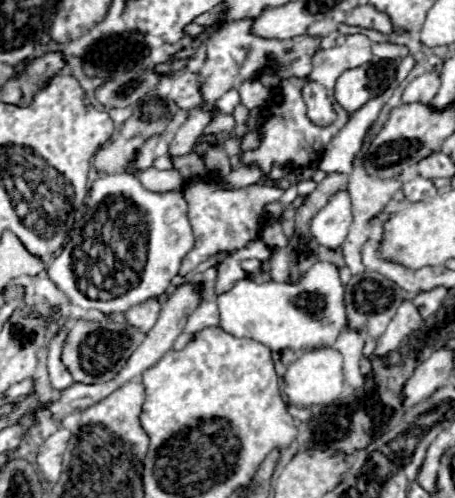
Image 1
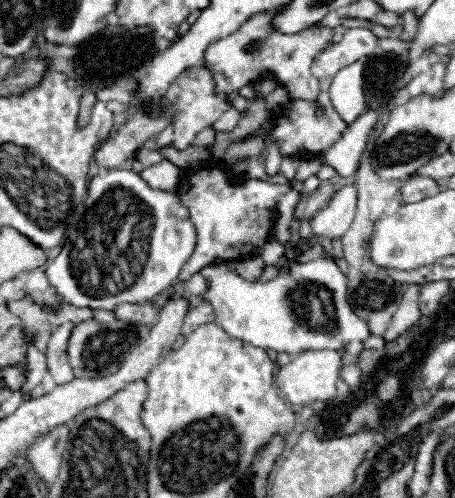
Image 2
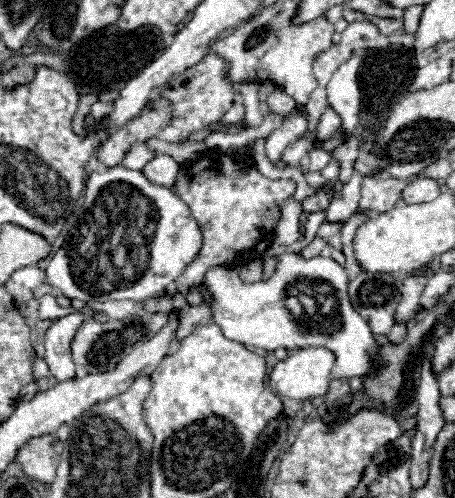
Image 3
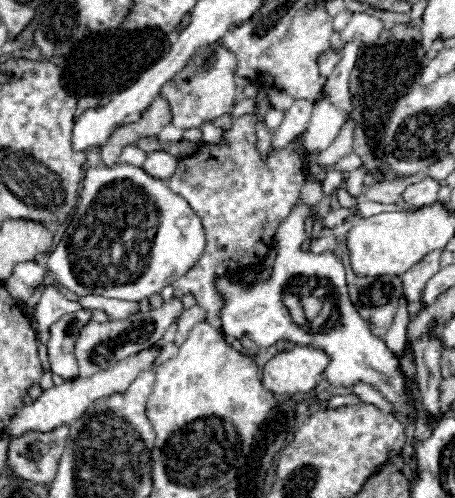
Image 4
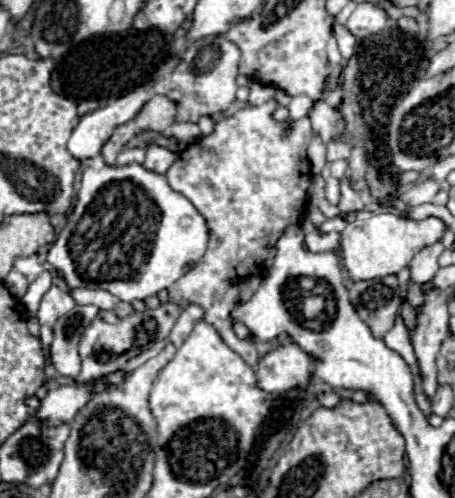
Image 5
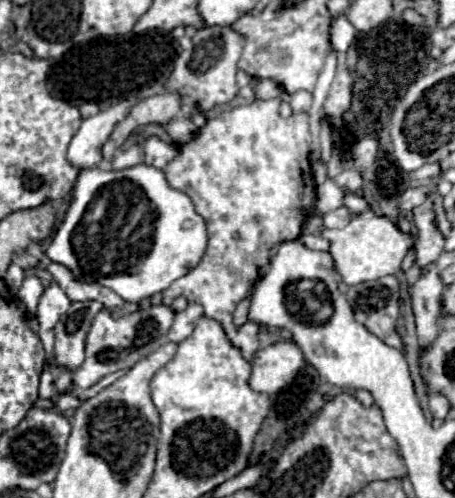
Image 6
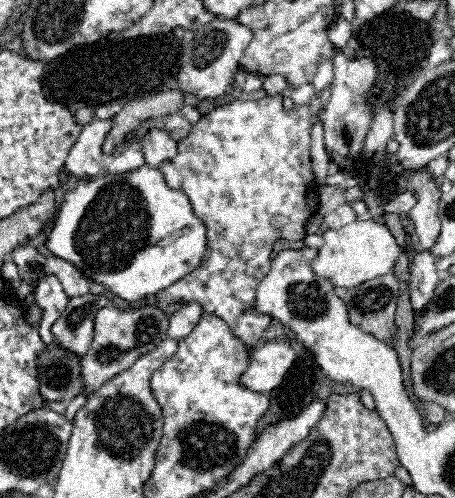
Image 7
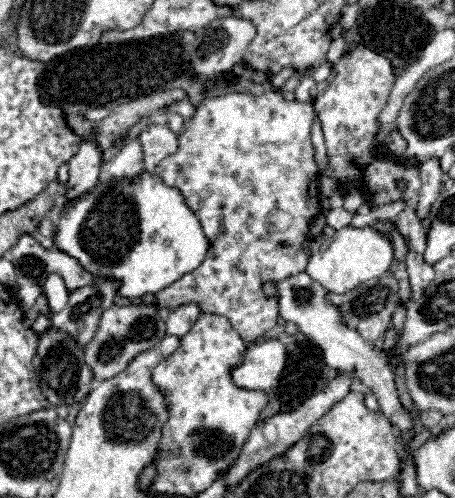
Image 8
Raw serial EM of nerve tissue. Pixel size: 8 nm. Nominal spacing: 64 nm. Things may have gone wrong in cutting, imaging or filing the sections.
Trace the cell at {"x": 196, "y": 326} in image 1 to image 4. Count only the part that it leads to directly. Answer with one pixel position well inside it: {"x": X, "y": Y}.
{"x": 196, "y": 314}

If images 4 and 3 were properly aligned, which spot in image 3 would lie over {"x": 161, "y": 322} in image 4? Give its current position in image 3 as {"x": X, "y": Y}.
{"x": 161, "y": 322}

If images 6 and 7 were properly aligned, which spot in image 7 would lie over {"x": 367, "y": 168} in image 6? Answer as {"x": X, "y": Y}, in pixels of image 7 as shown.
{"x": 367, "y": 168}

